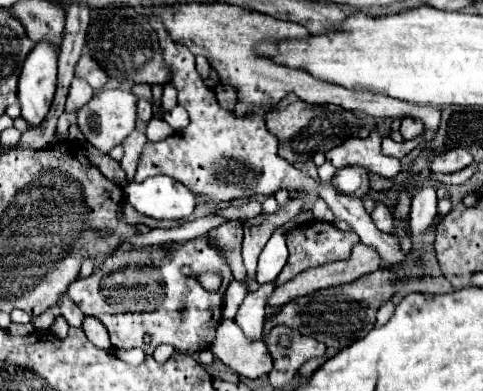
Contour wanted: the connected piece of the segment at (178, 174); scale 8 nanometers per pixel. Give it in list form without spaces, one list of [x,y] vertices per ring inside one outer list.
[[[149,17],[151,25],[159,37],[159,45],[163,51],[163,61],[171,69],[169,85],[177,89],[177,99],[187,109],[191,123],[189,129],[183,129],[159,143],[147,143],[135,173],[135,181],[145,181],[155,175],[169,175],[187,185],[195,195],[205,195],[211,201],[231,201],[237,197],[251,195],[273,195],[279,189],[287,189],[291,193],[309,193],[313,197],[321,197],[335,219],[347,221],[351,229],[361,237],[365,245],[373,245],[383,261],[397,261],[397,241],[387,233],[381,233],[369,213],[365,211],[361,199],[339,193],[331,183],[315,181],[307,173],[295,169],[289,161],[277,155],[277,137],[273,137],[265,129],[265,121],[261,117],[235,117],[231,111],[225,111],[217,105],[215,93],[205,85],[201,75],[195,69],[193,53],[183,45],[175,43],[167,33],[165,25],[159,17]]]

